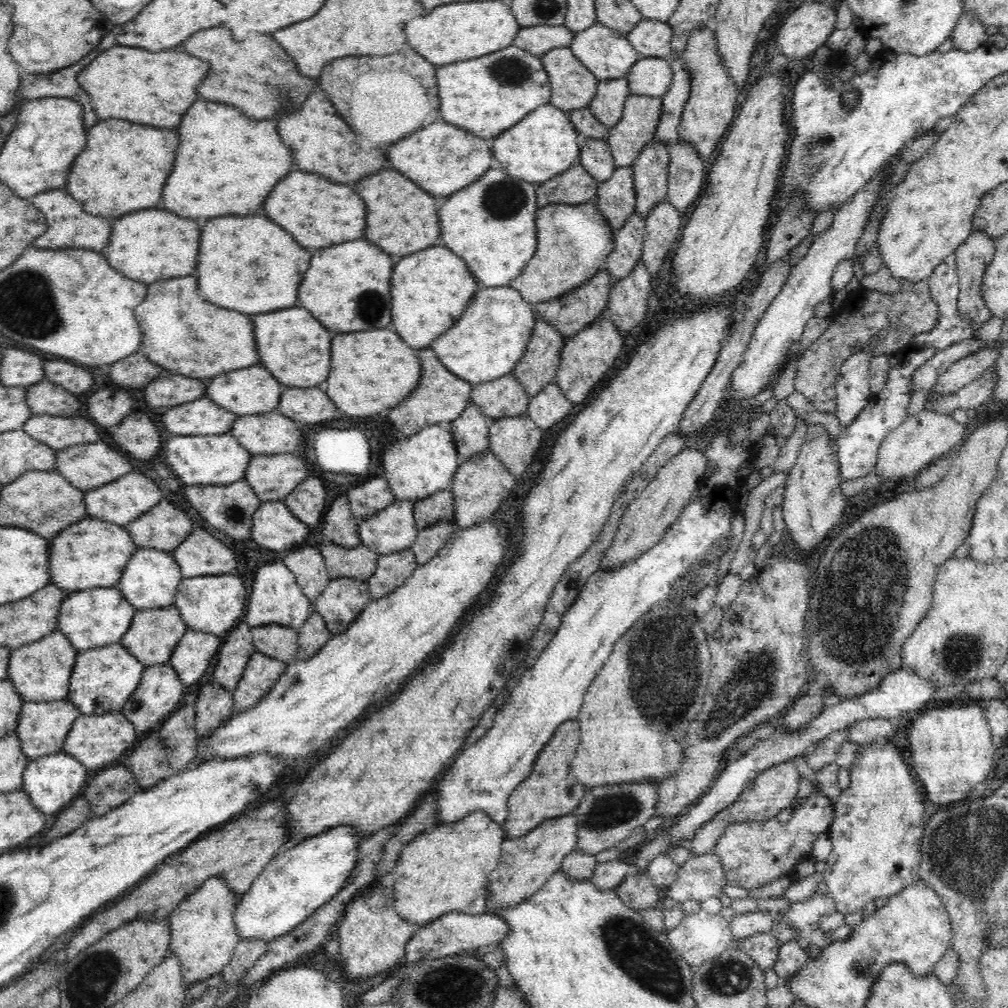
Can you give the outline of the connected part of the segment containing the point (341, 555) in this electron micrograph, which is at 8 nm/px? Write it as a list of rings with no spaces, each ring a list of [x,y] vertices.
[[[362,542],[350,549],[328,544],[322,546],[322,555],[331,579],[350,578],[366,583],[375,574],[379,558]]]

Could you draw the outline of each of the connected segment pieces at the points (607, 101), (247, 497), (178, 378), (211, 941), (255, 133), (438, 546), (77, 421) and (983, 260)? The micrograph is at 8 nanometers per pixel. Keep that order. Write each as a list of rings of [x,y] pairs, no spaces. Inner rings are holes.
[[[627,78],[598,82],[594,101],[589,110],[594,117],[607,127],[622,121],[626,100],[631,94]]]
[[[246,479],[238,480],[226,485],[192,485],[184,490],[186,498],[192,507],[196,508],[200,516],[234,540],[251,538],[252,514],[258,510],[261,500],[250,487]]]
[[[164,372],[145,388],[144,400],[152,408],[180,406],[180,404],[198,400],[206,394],[205,382],[186,378],[182,374],[172,374],[172,372]]]
[[[210,876],[169,914],[169,952],[180,959],[182,982],[185,982],[185,986],[191,987],[196,982],[205,981],[221,972],[230,962],[240,941],[234,922],[238,898],[223,878]]]
[[[194,102],[190,112],[182,118],[180,132],[180,148],[176,154],[174,170],[164,186],[162,202],[164,208],[176,212],[182,218],[216,218],[226,214],[248,216],[254,214],[266,202],[270,190],[292,170],[292,154],[290,148],[282,142],[278,134],[276,122],[270,120],[252,120],[242,111],[230,105],[216,102]]]
[[[440,520],[428,528],[419,529],[416,540],[410,549],[416,556],[419,565],[424,565],[434,558],[434,555],[438,555],[455,528],[452,521]]]
[[[32,415],[22,429],[30,437],[57,451],[100,441],[98,428],[88,419],[79,416]]]
[[[981,230],[972,234],[955,250],[959,270],[959,313],[971,320],[973,330],[980,330],[992,318],[982,297],[982,280],[995,254],[995,241]]]

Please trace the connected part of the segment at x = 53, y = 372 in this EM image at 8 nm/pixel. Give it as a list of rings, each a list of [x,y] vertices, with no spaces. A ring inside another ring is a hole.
[[[44,360],[45,378],[72,394],[78,395],[89,391],[94,384],[94,376],[74,362],[46,362]]]

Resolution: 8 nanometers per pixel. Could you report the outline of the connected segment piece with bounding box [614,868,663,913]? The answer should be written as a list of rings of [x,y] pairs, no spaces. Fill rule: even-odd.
[[[635,868],[614,890],[629,907],[639,913],[648,908],[659,907],[663,897],[662,890],[654,886],[647,873],[637,871]]]

